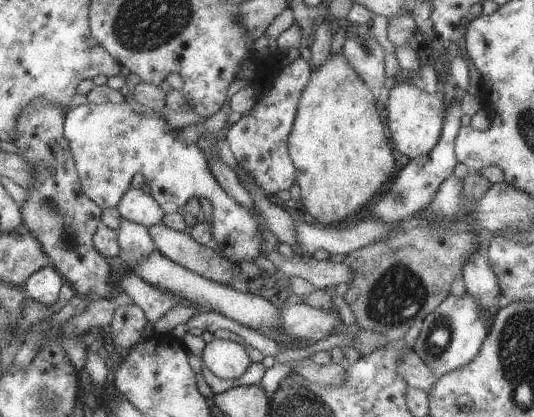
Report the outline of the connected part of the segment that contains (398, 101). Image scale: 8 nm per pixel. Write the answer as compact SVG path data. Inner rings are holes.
M402 82L389 89L385 103L386 127L390 132L390 141L400 153L408 159L427 154L439 138L446 111L445 98L438 88L436 93L429 94L413 84Z

